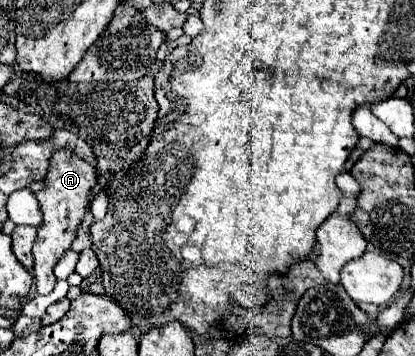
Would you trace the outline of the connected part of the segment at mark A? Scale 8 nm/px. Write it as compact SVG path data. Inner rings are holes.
M59 148L51 156L49 170L43 178L45 186L43 186L43 190L39 190L35 194L39 200L41 214L43 214L43 222L39 226L39 234L33 244L33 258L35 258L33 272L37 278L35 288L39 294L49 294L53 290L53 286L55 286L53 268L65 256L65 252L71 248L73 240L79 234L81 222L83 222L85 214L89 212L91 190L97 184L97 178L99 178L99 168L95 164L83 160L69 148Z

